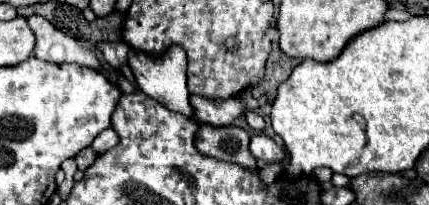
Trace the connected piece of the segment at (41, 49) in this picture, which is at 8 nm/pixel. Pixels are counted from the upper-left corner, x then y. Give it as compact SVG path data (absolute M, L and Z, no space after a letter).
M30 16L28 24L36 36L36 48L34 48L36 58L54 62L54 64L74 62L74 64L88 66L94 70L102 70L102 64L98 62L98 58L92 50L88 50L84 44L80 44L80 40L54 28L46 18Z

